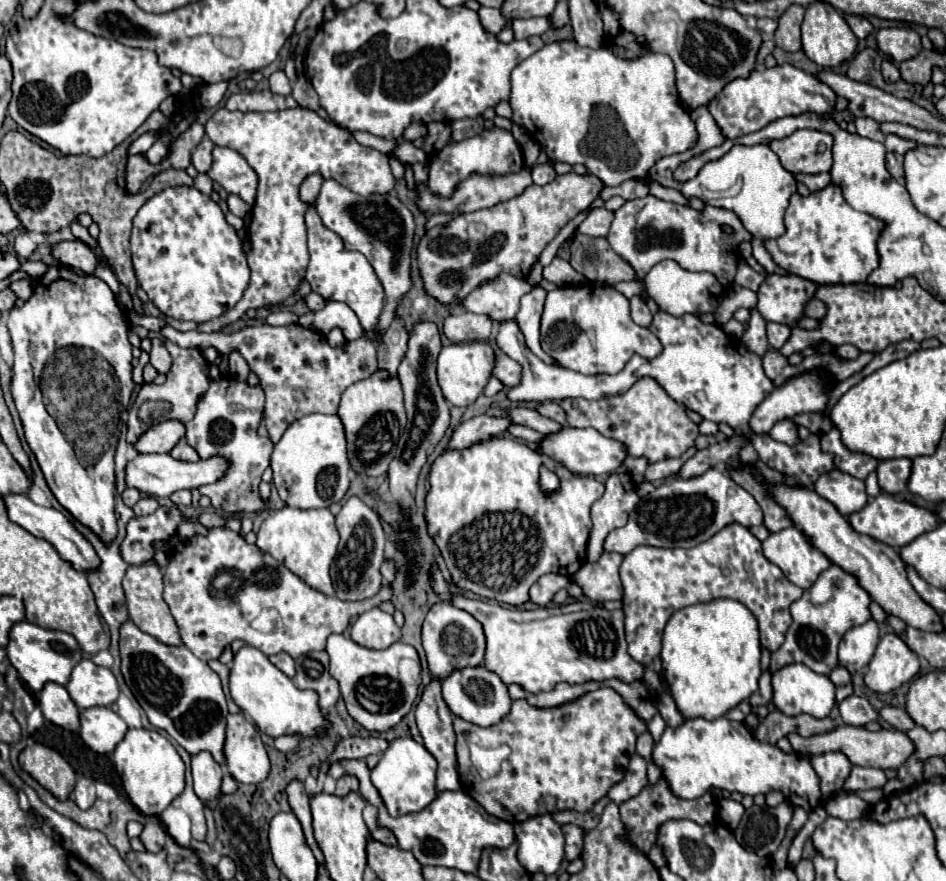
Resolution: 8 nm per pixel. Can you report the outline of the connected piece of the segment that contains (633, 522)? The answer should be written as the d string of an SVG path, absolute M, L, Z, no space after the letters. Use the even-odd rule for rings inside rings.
M712 467L692 479L674 477L656 487L656 491L652 491L638 503L624 527L608 533L604 551L626 555L638 545L652 545L662 549L694 547L708 541L716 531L730 523L740 523L744 527L762 525L762 509L748 491L732 481L730 475L726 475L718 467Z

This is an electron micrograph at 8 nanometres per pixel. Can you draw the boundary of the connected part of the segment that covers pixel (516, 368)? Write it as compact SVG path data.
M502 351L496 353L496 367L494 367L494 377L498 377L506 387L516 387L520 385L520 363L514 359L508 359Z

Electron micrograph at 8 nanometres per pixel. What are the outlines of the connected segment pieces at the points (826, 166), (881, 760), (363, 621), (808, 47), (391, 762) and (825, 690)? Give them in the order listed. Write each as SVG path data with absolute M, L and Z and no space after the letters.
M800 129L794 131L790 137L772 141L770 149L778 155L782 167L790 173L822 173L822 171L830 171L832 167L832 145L834 145L832 135L814 129Z
M838 725L832 731L824 735L812 735L812 737L802 737L797 733L788 735L789 742L794 752L802 755L824 755L824 753L834 753L842 751L852 765L864 765L864 767L878 767L878 769L898 769L914 751L912 741L904 731L898 729L882 729L878 733L868 731L864 727L852 727L852 725Z
M374 607L362 613L350 627L350 637L368 649L386 649L400 639L400 629L396 627L392 615Z
M816 1L806 7L806 15L802 23L802 49L808 59L812 59L820 67L838 67L854 55L856 43L858 43L856 35L852 33L844 17L830 3Z
M412 737L394 739L384 751L384 755L380 757L378 765L372 769L372 783L378 789L392 817L406 815L412 811L422 811L438 795L436 793L436 759L422 743L416 743Z
M792 663L788 667L778 669L772 675L772 687L774 687L774 705L786 715L806 713L806 715L812 715L816 719L824 719L824 717L830 715L830 711L836 705L836 699L834 699L836 687L834 687L834 683L826 675L814 673L812 669L804 667L802 663Z

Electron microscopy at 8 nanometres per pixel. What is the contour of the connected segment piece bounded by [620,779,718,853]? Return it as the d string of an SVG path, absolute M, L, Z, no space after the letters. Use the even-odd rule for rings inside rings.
M660 779L654 785L646 785L640 791L640 795L620 803L622 821L632 831L634 845L644 853L648 853L652 845L656 845L656 835L658 835L658 829L660 829L662 823L676 821L676 819L690 819L690 821L704 827L704 825L710 825L710 823L716 821L716 813L718 813L718 805L714 803L714 797L710 793L706 793L706 795L702 795L698 799L680 799L670 791L670 787L668 787L668 783L664 779Z

